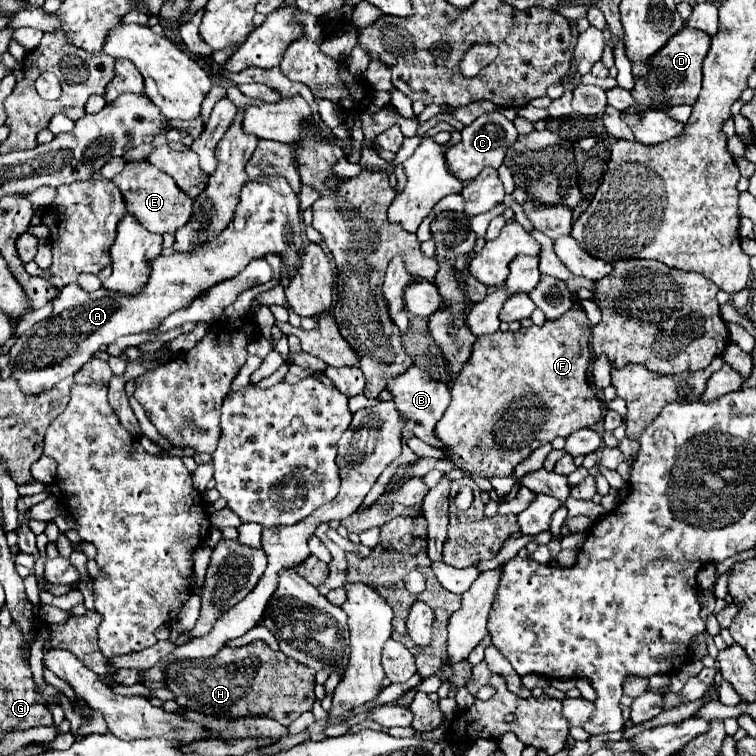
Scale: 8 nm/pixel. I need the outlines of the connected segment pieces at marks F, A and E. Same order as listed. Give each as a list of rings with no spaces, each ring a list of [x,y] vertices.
[[[570,309],[556,321],[546,321],[542,327],[522,327],[512,333],[492,333],[478,337],[472,355],[454,379],[450,389],[452,401],[444,417],[436,423],[434,435],[442,441],[442,451],[448,453],[448,461],[462,471],[478,475],[482,479],[508,477],[512,469],[524,461],[534,449],[552,441],[554,437],[568,437],[572,431],[592,427],[602,415],[602,401],[594,395],[586,381],[586,371],[592,359],[590,353],[590,321],[584,309]]]
[[[262,175],[256,181],[246,181],[242,187],[242,193],[240,193],[238,209],[234,211],[234,217],[228,223],[228,227],[220,235],[198,245],[194,251],[174,253],[168,257],[160,255],[154,261],[150,261],[150,279],[142,287],[140,293],[124,295],[124,293],[116,293],[116,291],[110,291],[104,287],[94,293],[86,293],[76,283],[62,287],[58,297],[54,299],[52,315],[40,323],[34,323],[34,327],[28,333],[24,333],[22,337],[18,337],[10,349],[10,367],[14,369],[14,373],[22,385],[22,391],[24,393],[42,393],[46,389],[52,389],[60,379],[70,377],[76,371],[80,371],[82,365],[86,361],[90,361],[102,345],[110,345],[126,335],[136,335],[136,333],[156,329],[170,313],[186,309],[204,289],[236,277],[250,261],[260,259],[266,253],[276,253],[282,259],[288,273],[294,275],[298,269],[300,251],[304,245],[304,231],[306,229],[302,225],[300,209],[298,209],[298,193],[290,187],[290,183],[284,177]]]
[[[148,161],[126,163],[124,171],[114,177],[114,183],[118,185],[118,189],[124,195],[126,209],[130,209],[130,213],[134,213],[138,217],[138,221],[142,221],[142,225],[146,229],[150,229],[152,233],[174,235],[192,217],[194,199],[190,195],[186,195],[170,175],[162,173],[158,167],[150,165]]]

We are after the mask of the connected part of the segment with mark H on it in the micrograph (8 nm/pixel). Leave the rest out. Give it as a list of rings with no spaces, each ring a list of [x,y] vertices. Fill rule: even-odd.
[[[252,641],[246,647],[222,647],[208,659],[178,659],[164,671],[166,689],[174,693],[174,701],[186,709],[226,719],[270,715],[288,725],[304,711],[312,711],[316,671],[308,665],[274,651],[264,641]]]

